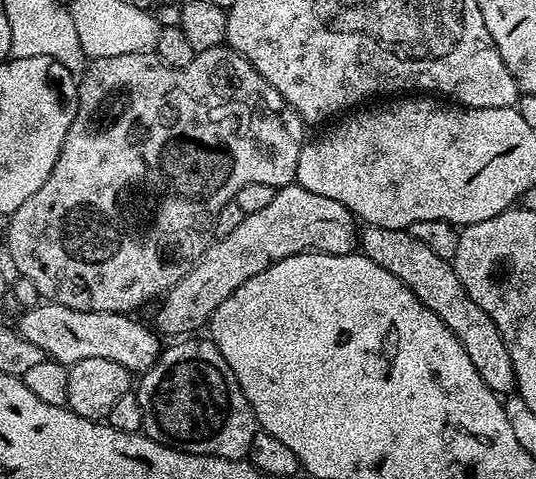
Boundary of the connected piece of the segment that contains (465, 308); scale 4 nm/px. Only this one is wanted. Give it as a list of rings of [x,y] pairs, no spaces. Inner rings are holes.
[[[363,227],[360,251],[362,255],[372,258],[376,266],[388,270],[388,274],[396,274],[396,278],[400,278],[400,282],[404,282],[404,286],[408,286],[408,290],[412,290],[412,294],[416,294],[416,298],[420,298],[420,302],[424,302],[424,306],[428,306],[428,310],[432,310],[432,314],[436,314],[436,318],[440,318],[440,322],[444,322],[444,326],[456,334],[460,346],[464,346],[464,354],[468,354],[472,366],[476,366],[476,374],[484,378],[484,386],[502,398],[509,397],[517,389],[512,354],[508,354],[508,346],[504,346],[504,338],[496,322],[492,322],[492,318],[488,318],[488,314],[484,314],[484,310],[472,302],[451,261],[428,250],[424,242],[412,238],[410,231],[405,228]]]

